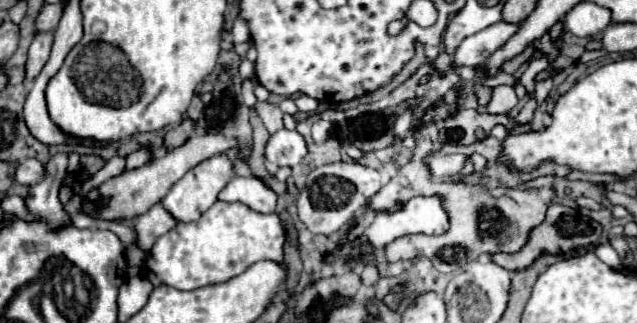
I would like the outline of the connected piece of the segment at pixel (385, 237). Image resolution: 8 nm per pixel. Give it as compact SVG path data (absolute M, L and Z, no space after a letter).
M429 195L429 197L413 197L407 203L403 203L403 207L399 207L397 211L377 211L371 227L365 227L365 231L355 239L355 247L367 243L369 247L373 247L375 251L383 251L391 241L395 241L397 237L403 235L443 235L449 229L449 215L443 207L443 199L441 195Z

